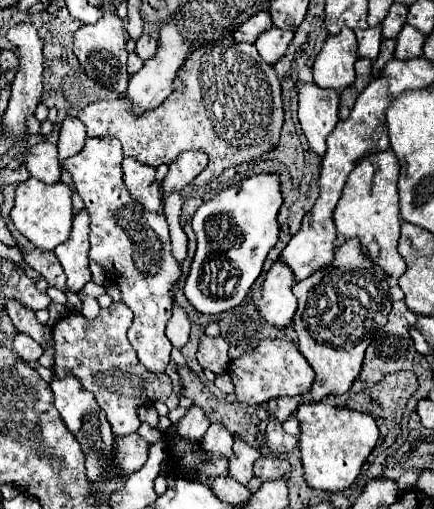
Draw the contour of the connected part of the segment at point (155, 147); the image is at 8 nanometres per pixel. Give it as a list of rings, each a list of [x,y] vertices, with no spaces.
[[[229,38],[209,42],[189,54],[185,66],[181,68],[181,78],[185,82],[185,92],[173,92],[159,108],[153,108],[151,112],[143,112],[135,116],[129,100],[113,98],[113,100],[99,100],[89,104],[77,114],[77,118],[87,126],[89,138],[101,138],[101,136],[117,138],[123,144],[125,156],[131,156],[154,168],[161,164],[172,163],[185,150],[205,152],[209,156],[209,164],[203,170],[203,174],[199,174],[191,182],[191,188],[195,192],[199,188],[209,186],[223,170],[259,160],[263,152],[269,152],[277,146],[279,132],[283,126],[281,84],[277,80],[275,68],[263,62],[255,46],[237,44],[235,40],[229,40]]]

